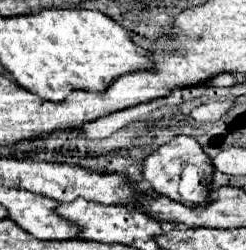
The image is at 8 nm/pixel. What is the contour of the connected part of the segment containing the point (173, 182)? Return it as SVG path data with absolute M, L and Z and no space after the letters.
M175 136L171 138L169 144L159 146L155 152L151 152L143 160L143 178L151 184L151 188L157 194L163 194L175 202L187 204L187 206L197 206L205 204L207 194L211 190L211 180L213 180L213 164L211 158L201 150L199 142L191 136Z

